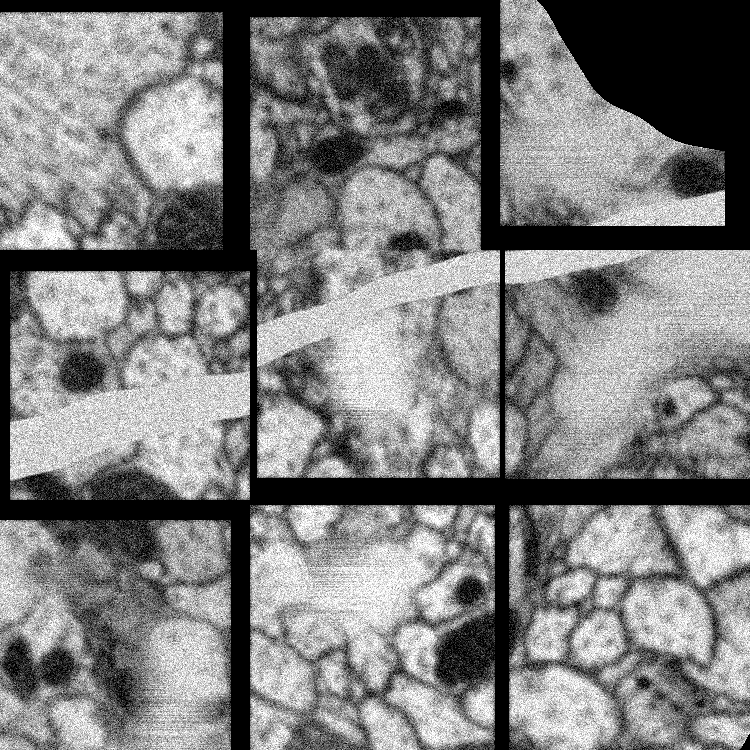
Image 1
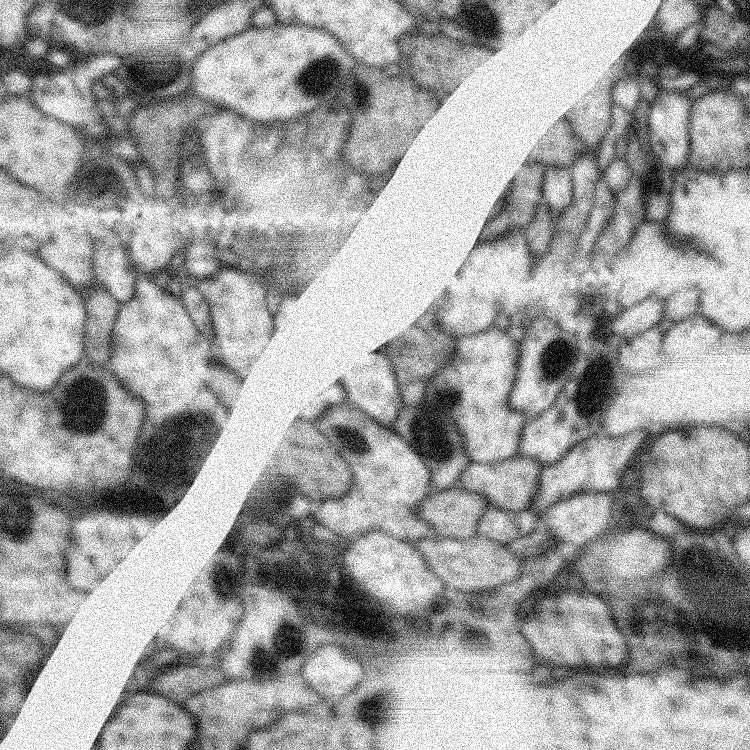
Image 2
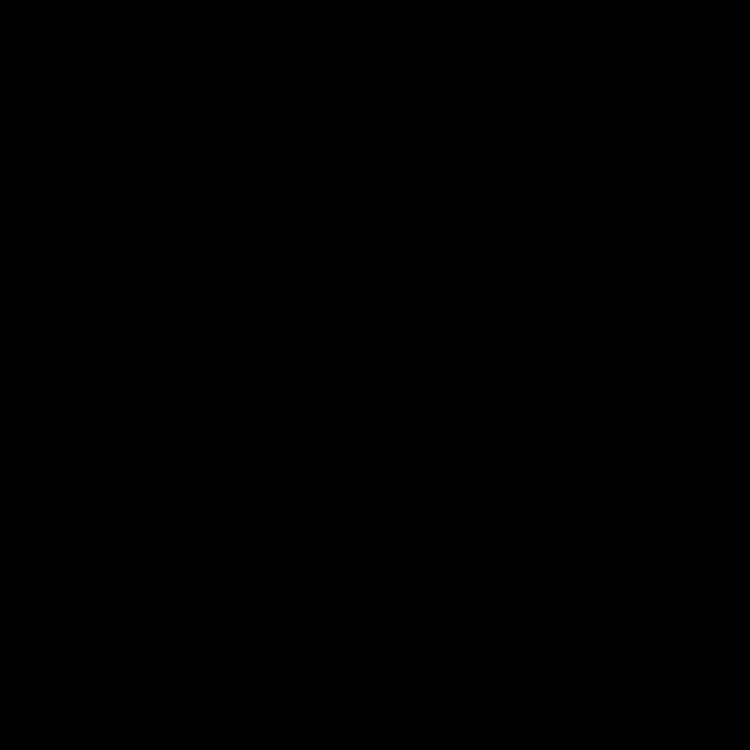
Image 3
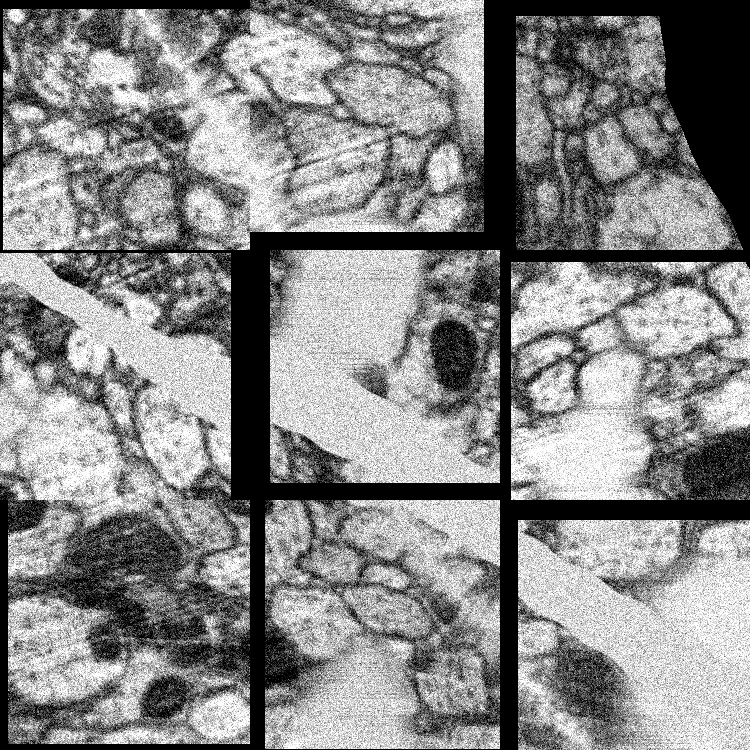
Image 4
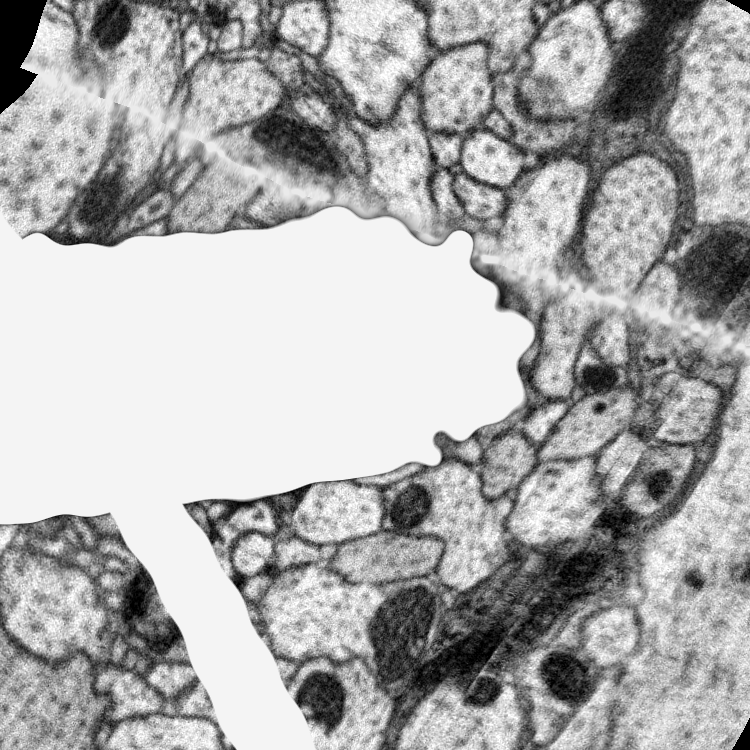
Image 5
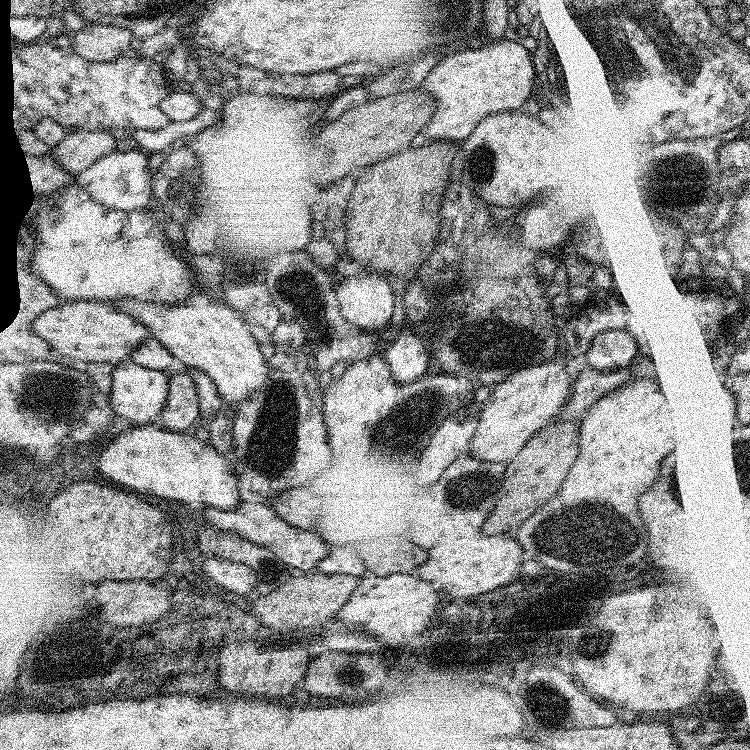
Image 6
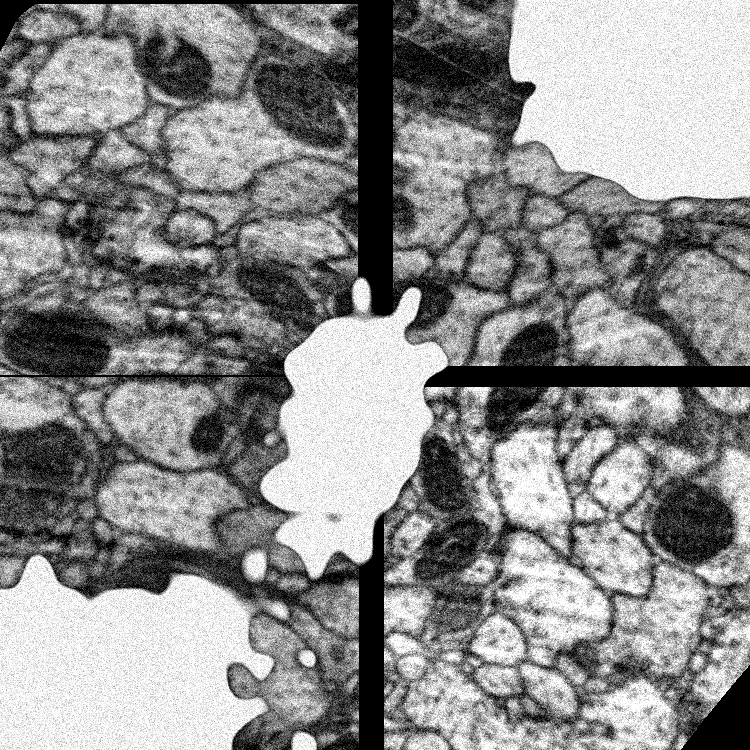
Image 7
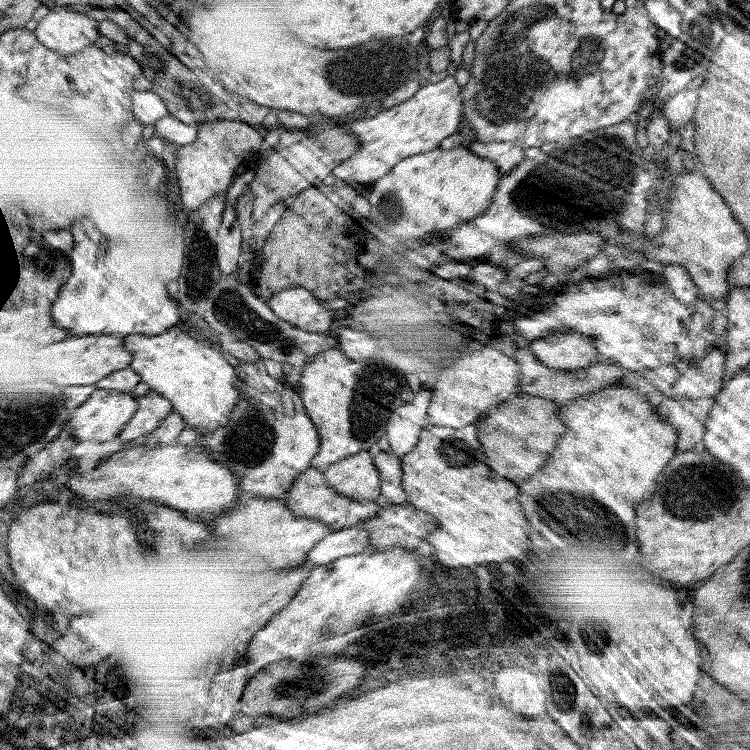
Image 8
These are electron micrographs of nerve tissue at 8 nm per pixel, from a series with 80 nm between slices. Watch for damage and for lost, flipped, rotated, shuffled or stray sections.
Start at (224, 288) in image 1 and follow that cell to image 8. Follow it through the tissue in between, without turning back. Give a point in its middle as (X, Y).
(564, 350)

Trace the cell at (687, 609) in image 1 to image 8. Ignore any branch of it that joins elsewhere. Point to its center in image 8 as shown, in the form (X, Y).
(88, 360)

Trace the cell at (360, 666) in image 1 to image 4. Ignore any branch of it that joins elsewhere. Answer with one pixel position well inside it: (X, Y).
(377, 533)

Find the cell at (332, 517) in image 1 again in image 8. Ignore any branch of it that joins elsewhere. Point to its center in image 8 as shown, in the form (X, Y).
(401, 432)

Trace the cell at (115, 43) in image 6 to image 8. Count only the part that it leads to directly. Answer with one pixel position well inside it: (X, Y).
(65, 32)

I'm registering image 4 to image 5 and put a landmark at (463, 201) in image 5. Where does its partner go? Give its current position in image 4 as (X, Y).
(534, 383)

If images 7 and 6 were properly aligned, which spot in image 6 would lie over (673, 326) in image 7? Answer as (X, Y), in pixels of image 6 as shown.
(137, 497)

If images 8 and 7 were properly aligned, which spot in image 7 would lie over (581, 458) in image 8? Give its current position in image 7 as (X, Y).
(257, 145)

